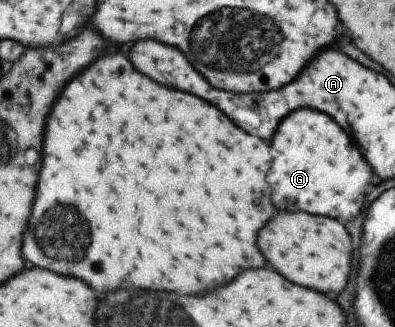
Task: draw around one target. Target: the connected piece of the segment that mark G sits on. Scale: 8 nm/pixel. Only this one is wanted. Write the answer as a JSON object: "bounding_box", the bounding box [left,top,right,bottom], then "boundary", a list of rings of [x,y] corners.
{"bounding_box":[266,108,374,222],"boundary":[[[308,108],[296,109],[296,112],[288,114],[276,130],[276,136],[272,140],[272,154],[274,154],[274,160],[266,180],[272,186],[272,200],[276,208],[322,214],[322,216],[338,218],[340,222],[354,220],[360,214],[366,198],[368,182],[372,180],[374,174],[370,170],[370,176],[368,176],[368,166],[360,150],[344,130],[340,132],[340,126],[328,114],[322,114],[318,110],[308,110]]]}

